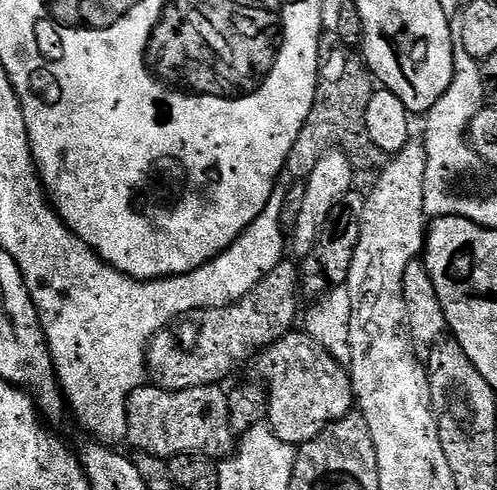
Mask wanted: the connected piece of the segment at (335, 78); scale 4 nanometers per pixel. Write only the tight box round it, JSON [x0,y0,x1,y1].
[285,43,376,179]

